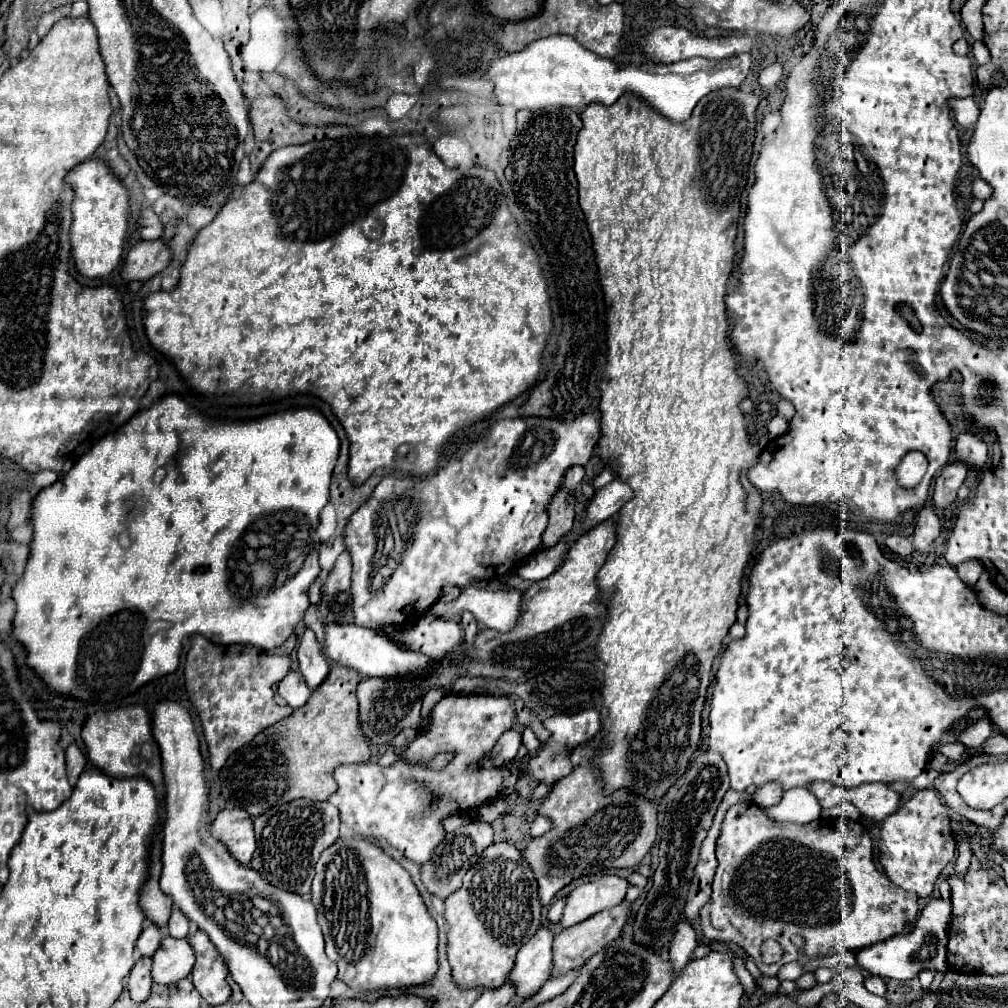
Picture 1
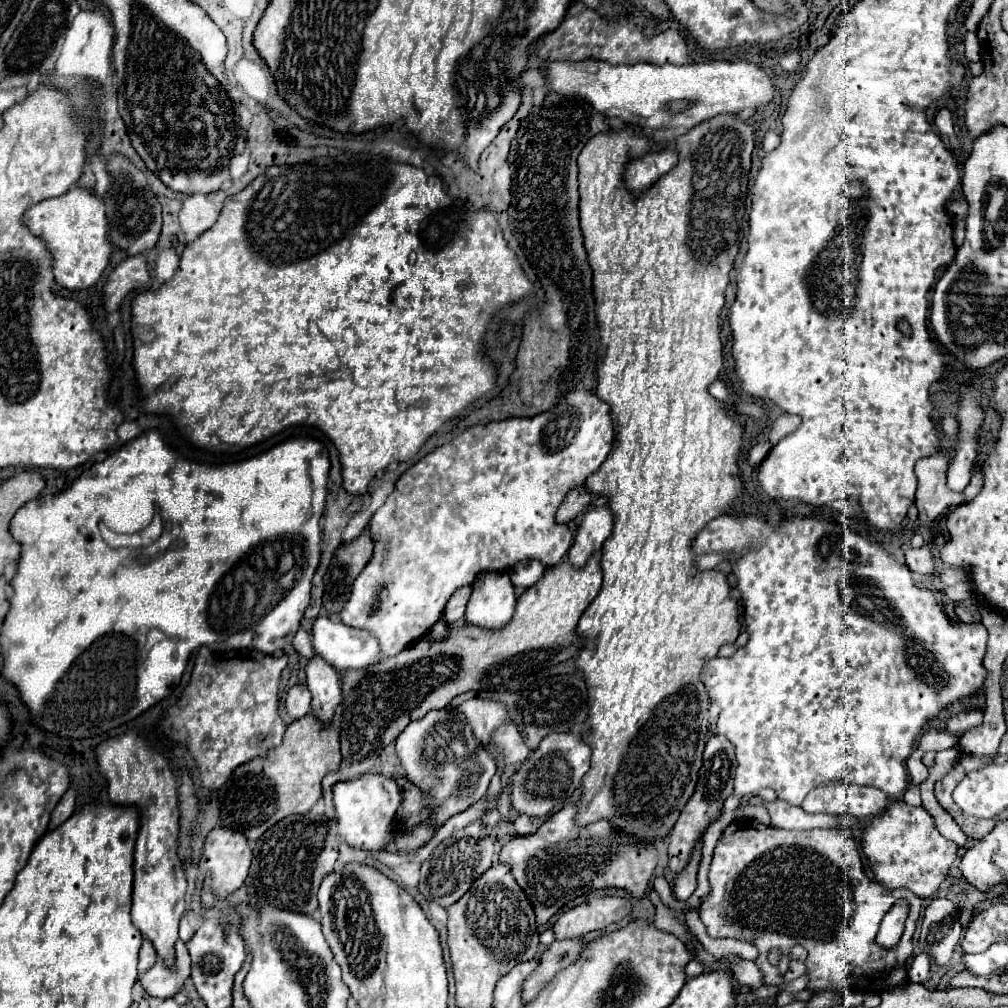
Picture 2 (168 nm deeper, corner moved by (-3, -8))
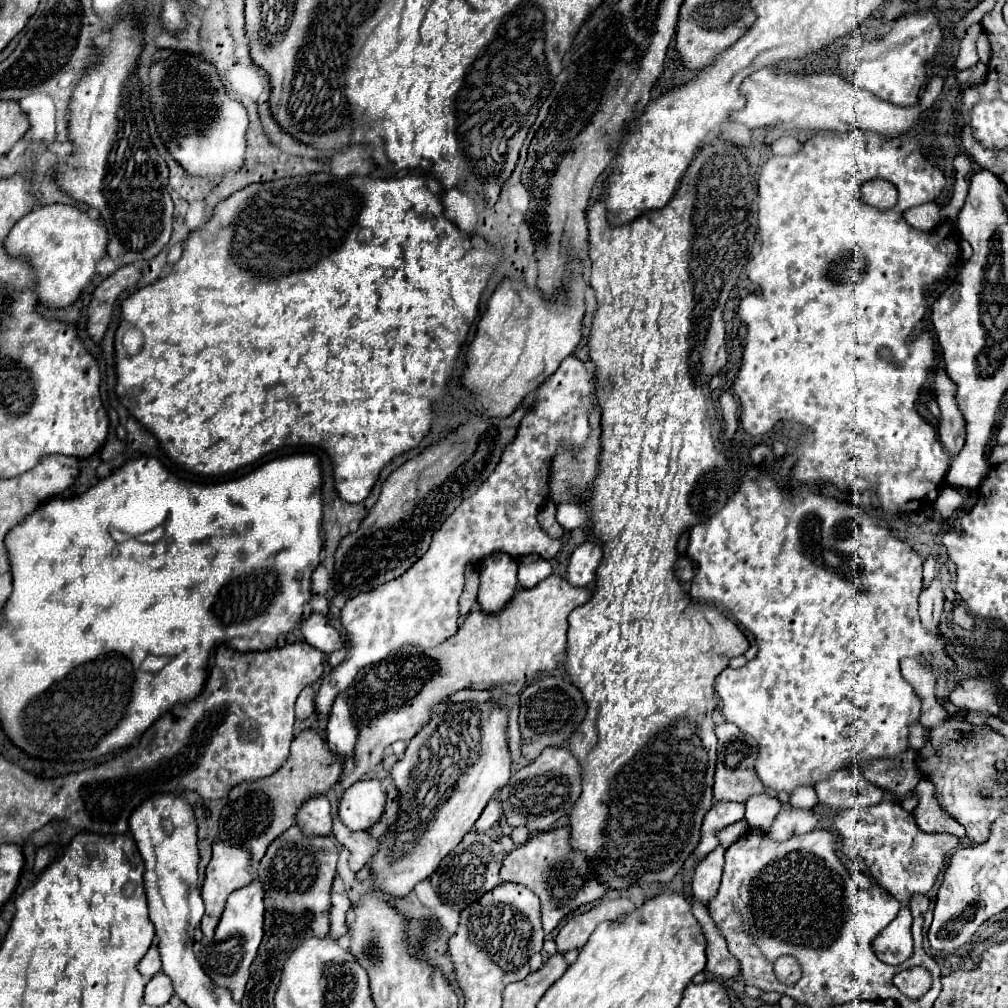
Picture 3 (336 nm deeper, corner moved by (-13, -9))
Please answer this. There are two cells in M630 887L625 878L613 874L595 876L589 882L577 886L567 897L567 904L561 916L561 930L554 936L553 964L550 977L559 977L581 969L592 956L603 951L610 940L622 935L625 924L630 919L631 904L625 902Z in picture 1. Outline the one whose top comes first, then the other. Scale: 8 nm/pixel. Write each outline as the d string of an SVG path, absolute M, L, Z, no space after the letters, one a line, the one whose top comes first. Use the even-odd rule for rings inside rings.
M600 874L577 886L566 897L567 904L560 920L562 928L574 926L594 914L622 904L629 887L625 878L613 874Z
M624 901L614 908L608 908L594 914L591 918L578 922L574 926L564 928L564 930L556 934L553 941L553 964L550 977L567 975L567 973L577 968L581 969L587 963L587 960L603 951L610 940L615 940L619 935L622 935L623 927L630 919L631 907L631 904Z

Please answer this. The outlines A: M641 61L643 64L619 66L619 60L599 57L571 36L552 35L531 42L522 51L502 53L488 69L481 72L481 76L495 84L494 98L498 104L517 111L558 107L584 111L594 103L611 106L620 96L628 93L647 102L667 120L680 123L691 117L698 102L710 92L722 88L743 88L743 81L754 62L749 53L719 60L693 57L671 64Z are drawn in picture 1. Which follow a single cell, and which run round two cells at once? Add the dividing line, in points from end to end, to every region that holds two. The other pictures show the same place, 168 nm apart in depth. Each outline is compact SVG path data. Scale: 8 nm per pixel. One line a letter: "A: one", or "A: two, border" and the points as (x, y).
A: one

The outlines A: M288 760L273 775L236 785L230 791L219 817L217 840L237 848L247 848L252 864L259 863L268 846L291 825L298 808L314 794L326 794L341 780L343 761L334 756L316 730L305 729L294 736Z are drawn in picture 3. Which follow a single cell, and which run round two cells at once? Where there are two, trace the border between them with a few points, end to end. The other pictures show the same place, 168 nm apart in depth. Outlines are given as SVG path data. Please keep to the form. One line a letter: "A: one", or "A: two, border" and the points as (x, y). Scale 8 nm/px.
A: one

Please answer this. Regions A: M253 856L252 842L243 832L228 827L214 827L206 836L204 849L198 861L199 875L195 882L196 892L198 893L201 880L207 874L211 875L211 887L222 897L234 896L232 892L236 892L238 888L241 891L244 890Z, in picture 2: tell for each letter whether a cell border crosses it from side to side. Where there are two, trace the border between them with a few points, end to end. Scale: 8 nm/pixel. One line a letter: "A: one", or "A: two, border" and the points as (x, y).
A: one

